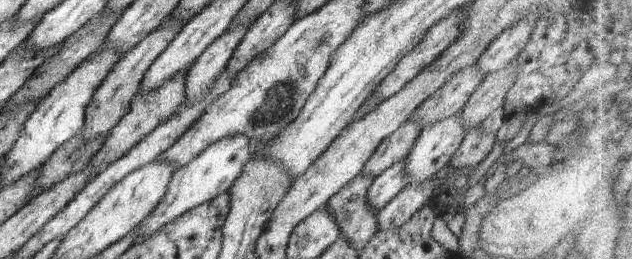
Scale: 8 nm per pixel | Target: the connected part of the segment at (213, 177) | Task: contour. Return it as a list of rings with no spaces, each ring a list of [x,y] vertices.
[[[236,134],[229,138],[223,138],[215,143],[212,143],[209,147],[206,147],[195,159],[191,160],[191,163],[186,163],[183,167],[173,172],[171,181],[167,185],[167,191],[163,196],[159,205],[145,218],[140,226],[134,231],[136,233],[136,239],[133,241],[139,242],[143,239],[147,239],[150,235],[154,234],[154,231],[159,231],[162,227],[166,226],[166,223],[177,219],[177,216],[183,215],[186,211],[208,202],[210,199],[215,199],[221,193],[230,192],[232,185],[237,181],[237,178],[242,174],[245,164],[250,160],[252,153],[252,142],[249,138],[245,138],[245,135]]]

